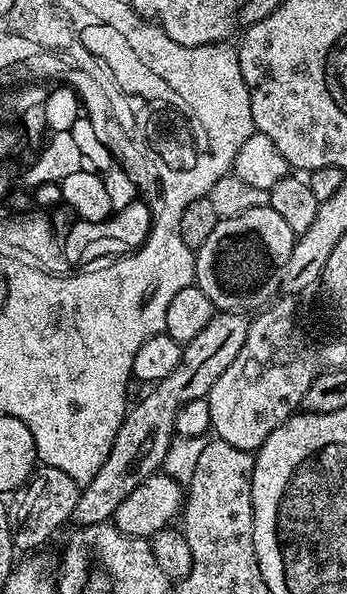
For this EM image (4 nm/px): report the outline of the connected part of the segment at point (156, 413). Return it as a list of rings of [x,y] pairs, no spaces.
[[[236,311],[215,313],[212,321],[185,343],[182,349],[182,360],[168,377],[153,384],[150,391],[138,404],[131,406],[126,412],[126,419],[114,438],[114,444],[100,473],[90,483],[81,488],[76,509],[72,509],[72,523],[75,528],[111,522],[120,506],[120,501],[140,485],[150,475],[155,474],[165,464],[170,443],[176,438],[174,422],[176,413],[186,403],[197,399],[205,399],[206,394],[216,385],[216,380],[232,361],[236,361],[236,353],[244,345],[244,337],[248,337],[251,320],[245,314]]]

